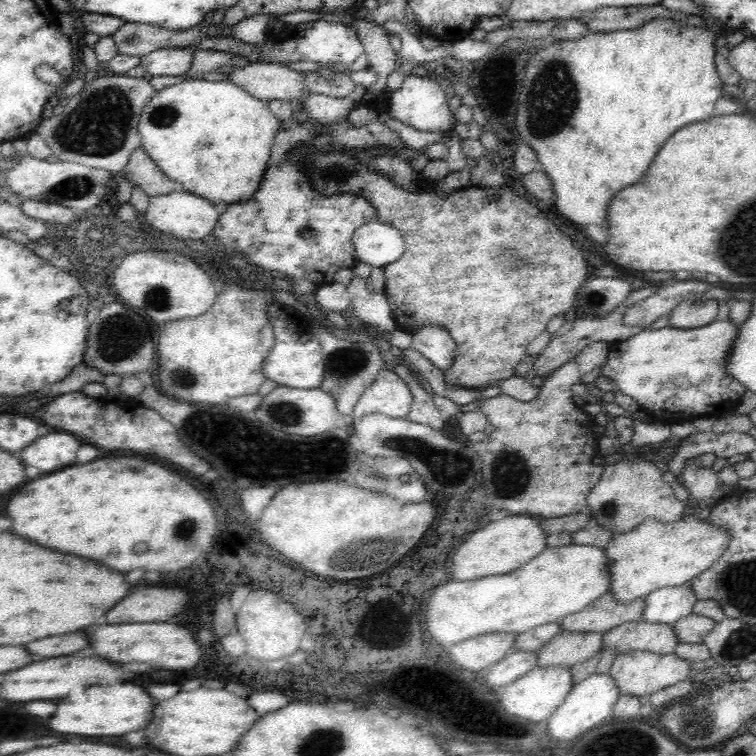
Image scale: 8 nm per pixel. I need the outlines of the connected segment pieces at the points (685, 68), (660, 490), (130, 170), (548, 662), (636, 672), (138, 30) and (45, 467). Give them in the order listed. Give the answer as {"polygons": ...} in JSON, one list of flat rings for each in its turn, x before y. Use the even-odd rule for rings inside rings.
{"polygons":[[[652,18,652,20,646,20,644,22,644,26,640,26,640,28,634,28,634,30,612,30,612,32,590,32,590,34,584,34,582,38,576,38,576,40,555,40,555,43,548,45,547,47,536,50,530,60,528,60,528,66,526,66,526,78,524,78,524,86,522,86,522,94,520,94,520,98,518,98,518,108,516,108,516,130,518,130,518,134,520,134,520,138,522,140,526,140,528,142,528,146,536,152,538,155,538,161,540,161,540,165,542,166,542,171,548,174,550,177,550,181,552,181,552,187,554,187,554,205,556,206,556,210,560,212,560,215,564,218,568,218,568,220,572,220,576,226,582,226,582,228,587,228,589,225,594,224,594,226,600,224,600,226,604,226,606,224,606,214,608,214,608,204,610,204,610,200,614,198,614,194,618,194,620,190,624,190,626,186,630,186,630,184,634,184,634,182,640,182,640,178,646,174,646,170,648,170,648,166,650,166,650,162,654,160,654,156,658,154,658,150,662,148,662,144,672,136,672,132,676,132,676,130,680,130,683,126,688,124,692,124,692,122,702,122,702,120,706,120,710,118,713,113,712,109,714,108,714,102,720,98,722,94,724,94,722,90,723,82,720,80,716,73,716,66,714,64,714,55,715,55,715,41,717,40,717,31,715,29,709,29,707,26,678,26,677,22,673,20,673,18]],[[618,461,603,464,600,480,588,493,586,510,591,513,596,525,611,530,614,535,636,528,646,518,674,522,682,516,685,503,674,495,662,474,652,462]],[[138,146,137,150,129,157,125,166,125,177,132,186,137,185,149,197,158,194,170,194,180,189,180,186,167,178,156,163,146,154,144,148]],[[562,630,537,652,536,666,567,666,570,669,570,666,580,664,590,656,600,653,603,649,604,634,606,633,570,633,568,630]],[[702,642,695,644,680,643,672,653,666,655,640,650,629,651,616,656,609,672,618,685,620,695,634,695,634,697,640,698,650,696,662,688,674,686,682,680,687,680,692,663,709,661,709,653,708,645,704,645]],[[125,22,112,35,118,53,141,57,156,49,195,44,201,40,202,30,200,25,190,30,168,30,155,24]],[[58,431,40,436,30,446,26,446,22,450,22,462,42,472,52,472,72,462,78,448,80,448,80,442,72,434]]]}

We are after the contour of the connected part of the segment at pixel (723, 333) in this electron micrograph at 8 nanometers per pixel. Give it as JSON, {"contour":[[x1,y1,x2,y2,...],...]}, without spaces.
{"contour":[[725,314,723,320,714,320,714,322,706,324,706,326,702,326,702,328,670,328,670,326,660,329,650,329,648,327,644,328,638,334,635,334,626,340,615,341,612,343,610,350,608,351,607,359,601,365,601,374,606,376,606,378,610,378,610,380,614,382,615,386,618,386,618,390,620,390,620,392,623,392,626,396,630,396,630,398,633,398,639,406,648,412,655,420,662,421,666,424,676,424,677,422,691,419,694,416,717,416,718,406,722,408,722,405,728,404,730,400,732,400,732,402,741,400,741,396,744,396,745,393,743,384,738,382,733,376,731,376,731,374,725,372,727,360,729,359,729,350,732,348,739,329,738,326,734,326,734,323,731,322,730,318,734,318,734,316]]}

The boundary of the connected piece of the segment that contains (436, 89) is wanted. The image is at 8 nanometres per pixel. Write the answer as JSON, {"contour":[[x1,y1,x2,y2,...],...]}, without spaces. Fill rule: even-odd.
{"contour":[[406,71,401,88,391,91,386,98,385,108,387,108,387,113,392,118,408,126,413,126,416,130,447,132,454,122,454,115,450,111,448,103,445,92,432,74,428,77,420,77,410,71]]}

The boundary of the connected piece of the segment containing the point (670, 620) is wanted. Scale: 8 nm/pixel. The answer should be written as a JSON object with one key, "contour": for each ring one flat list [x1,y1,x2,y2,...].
{"contour":[[690,583,682,586,666,586,645,596,641,620,654,624,673,624,692,613,696,595]]}

